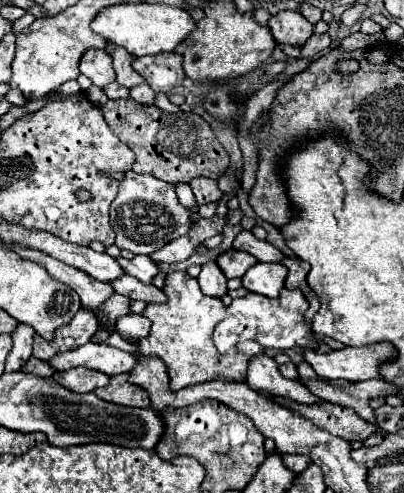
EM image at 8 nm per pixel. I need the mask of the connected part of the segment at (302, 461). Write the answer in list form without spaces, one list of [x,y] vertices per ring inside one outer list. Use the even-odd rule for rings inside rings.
[[[284,455],[284,465],[294,473],[302,473],[312,465],[312,459],[308,459],[306,455]]]

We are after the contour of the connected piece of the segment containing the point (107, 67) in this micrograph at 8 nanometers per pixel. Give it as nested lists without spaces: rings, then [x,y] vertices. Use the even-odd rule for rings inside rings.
[[[90,49],[86,51],[84,59],[80,61],[80,73],[84,73],[92,85],[104,89],[112,81],[116,81],[116,71],[112,67],[112,59],[102,49]]]

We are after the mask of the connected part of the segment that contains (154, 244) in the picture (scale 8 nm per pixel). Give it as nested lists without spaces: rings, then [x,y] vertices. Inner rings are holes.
[[[126,171],[126,177],[120,181],[118,195],[110,205],[110,223],[116,231],[116,247],[128,249],[136,255],[150,255],[158,251],[166,243],[186,235],[194,225],[190,209],[180,205],[172,183],[134,171]]]

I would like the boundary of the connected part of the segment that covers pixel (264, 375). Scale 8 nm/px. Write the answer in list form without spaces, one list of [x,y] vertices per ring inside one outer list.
[[[266,355],[252,357],[246,383],[254,391],[262,391],[262,393],[268,393],[274,397],[292,399],[296,403],[304,403],[304,405],[324,403],[302,381],[290,381],[290,379],[282,377],[278,371],[278,363]]]

